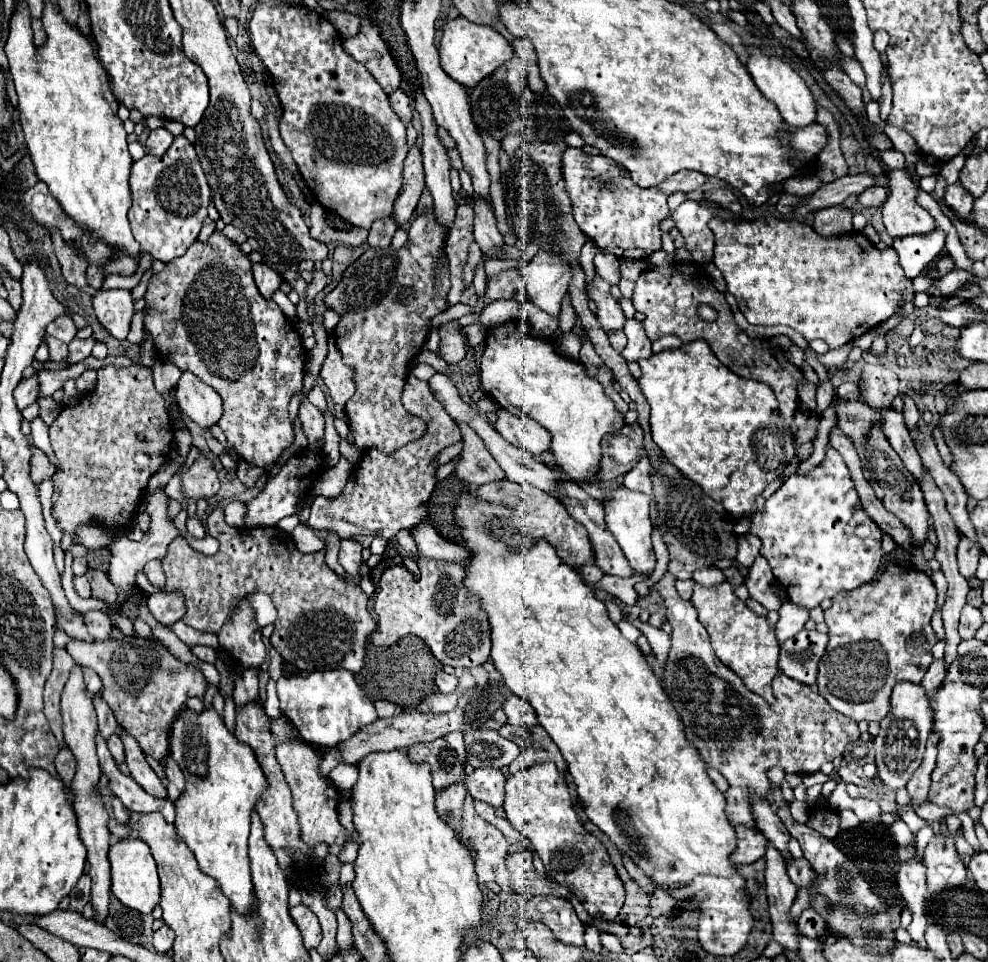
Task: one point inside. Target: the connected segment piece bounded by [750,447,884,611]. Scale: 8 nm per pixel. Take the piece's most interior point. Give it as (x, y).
(818, 540)

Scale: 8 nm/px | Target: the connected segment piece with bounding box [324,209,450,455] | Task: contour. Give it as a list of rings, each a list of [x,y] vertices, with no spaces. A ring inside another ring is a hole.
[[[428,209],[412,221],[404,247],[366,249],[364,255],[344,271],[344,277],[334,291],[324,297],[324,303],[342,315],[334,329],[334,337],[344,363],[354,371],[356,385],[356,393],[352,401],[346,403],[344,411],[354,433],[354,443],[362,451],[378,449],[392,455],[426,433],[424,421],[402,407],[400,393],[408,375],[408,365],[420,353],[428,335],[428,321],[448,309],[448,269],[444,269],[444,281],[432,281],[436,257],[440,257],[440,229],[436,229],[432,209]],[[404,287],[414,289],[410,303],[396,301],[400,289]]]

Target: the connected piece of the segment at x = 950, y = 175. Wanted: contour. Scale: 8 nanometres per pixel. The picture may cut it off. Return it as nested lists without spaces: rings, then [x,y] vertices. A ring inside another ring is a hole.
[[[956,155],[952,161],[948,161],[948,163],[944,163],[942,165],[942,169],[940,169],[940,175],[944,177],[944,181],[948,183],[948,185],[954,185],[954,183],[958,183],[958,177],[960,177],[960,169],[964,167],[964,161],[966,161],[966,155]]]

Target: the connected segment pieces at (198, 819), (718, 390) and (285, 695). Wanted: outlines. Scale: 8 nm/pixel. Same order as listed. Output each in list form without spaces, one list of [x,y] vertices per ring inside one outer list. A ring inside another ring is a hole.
[[[210,707],[202,713],[184,709],[172,725],[172,757],[186,777],[186,791],[174,803],[176,833],[194,853],[200,869],[214,877],[238,915],[252,915],[256,895],[250,877],[248,835],[256,803],[268,791],[266,775],[248,745],[236,741]]]
[[[694,341],[694,343],[688,343],[688,345],[682,345],[678,349],[666,349],[658,355],[652,355],[644,361],[638,361],[640,369],[642,369],[642,377],[638,379],[638,385],[646,397],[646,401],[650,403],[650,427],[652,427],[652,437],[654,437],[654,443],[662,449],[664,457],[684,475],[688,477],[690,481],[694,481],[696,485],[700,485],[704,489],[704,493],[708,493],[714,501],[720,501],[724,505],[724,509],[728,509],[728,513],[732,513],[734,517],[746,517],[746,515],[752,515],[756,511],[756,497],[776,479],[784,473],[788,461],[796,455],[796,447],[792,443],[794,435],[788,433],[788,429],[784,429],[784,425],[780,425],[780,419],[778,419],[778,413],[776,413],[776,397],[772,393],[772,389],[766,385],[766,383],[760,383],[760,381],[748,381],[744,377],[738,377],[736,373],[732,373],[728,367],[724,367],[716,355],[712,353],[710,345],[706,341]]]
[[[346,669],[314,671],[308,677],[280,677],[276,681],[280,711],[292,721],[298,733],[308,742],[332,748],[350,739],[356,729],[378,719],[372,701],[362,693],[354,675]]]

